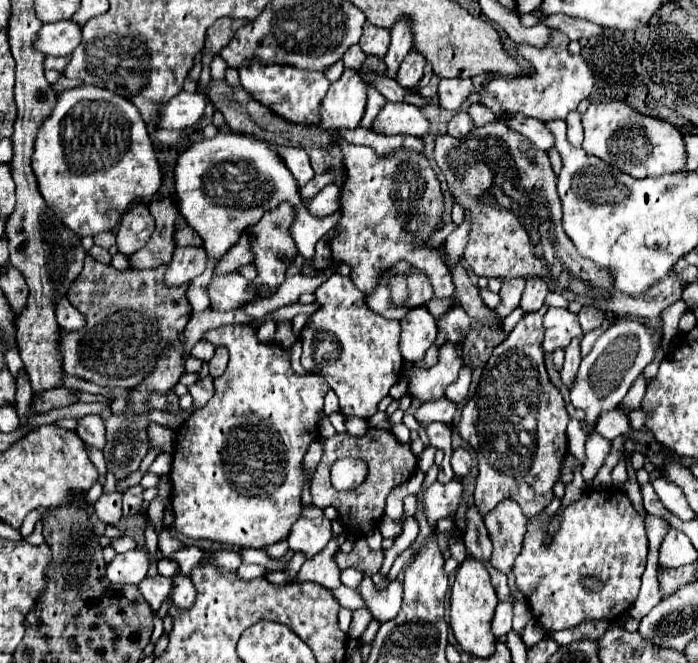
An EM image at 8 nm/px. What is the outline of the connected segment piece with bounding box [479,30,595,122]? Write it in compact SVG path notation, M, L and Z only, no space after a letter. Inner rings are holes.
M559 30L551 32L551 40L549 40L549 44L545 44L545 48L535 48L531 44L517 44L515 50L519 56L523 56L531 64L531 72L525 76L517 76L517 78L493 78L491 82L483 84L479 90L479 104L487 106L495 114L495 118L513 118L515 114L521 112L527 118L539 118L545 122L557 120L557 118L565 120L567 114L571 110L577 110L579 102L591 94L593 84L595 84L595 74L589 68L589 64L585 62L585 58L569 54L567 44L569 44L569 38Z

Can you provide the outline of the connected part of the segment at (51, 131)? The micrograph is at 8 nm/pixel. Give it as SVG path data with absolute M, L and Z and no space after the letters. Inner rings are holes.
M87 84L75 86L57 96L55 108L43 120L35 138L33 174L49 208L81 238L113 230L133 204L151 202L161 186L157 152L145 130L145 122L141 122L141 114L137 114L137 108L119 94Z

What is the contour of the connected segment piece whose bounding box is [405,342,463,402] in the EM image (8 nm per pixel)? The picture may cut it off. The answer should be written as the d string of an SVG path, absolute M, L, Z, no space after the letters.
M445 342L439 350L439 362L433 368L420 370L412 366L406 369L405 374L409 379L408 389L421 402L443 398L445 386L449 386L457 378L461 366L463 360L457 350L457 344Z

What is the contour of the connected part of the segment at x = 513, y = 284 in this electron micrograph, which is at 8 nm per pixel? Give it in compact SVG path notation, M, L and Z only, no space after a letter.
M521 278L517 280L503 280L503 290L499 292L501 302L495 308L495 316L497 320L503 320L505 316L509 316L515 308L517 308L517 298L521 298L521 290L525 288L525 282L521 282Z

